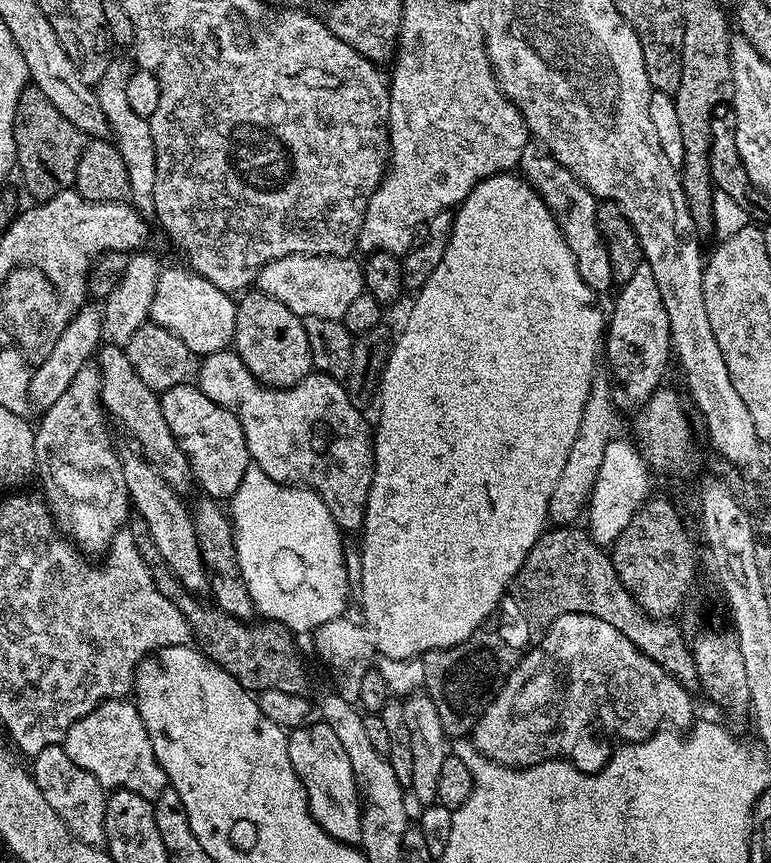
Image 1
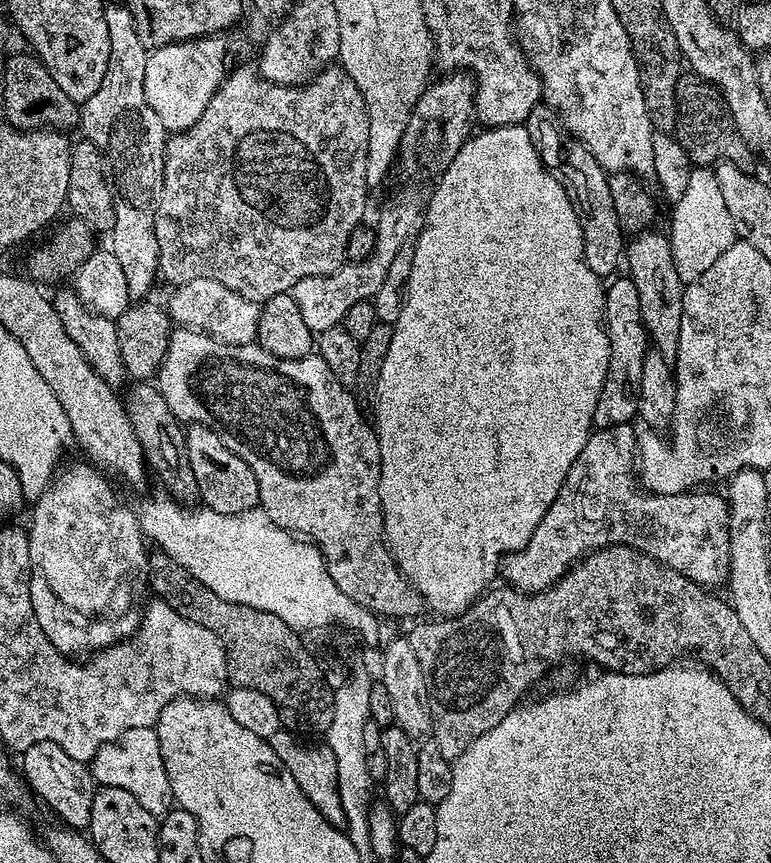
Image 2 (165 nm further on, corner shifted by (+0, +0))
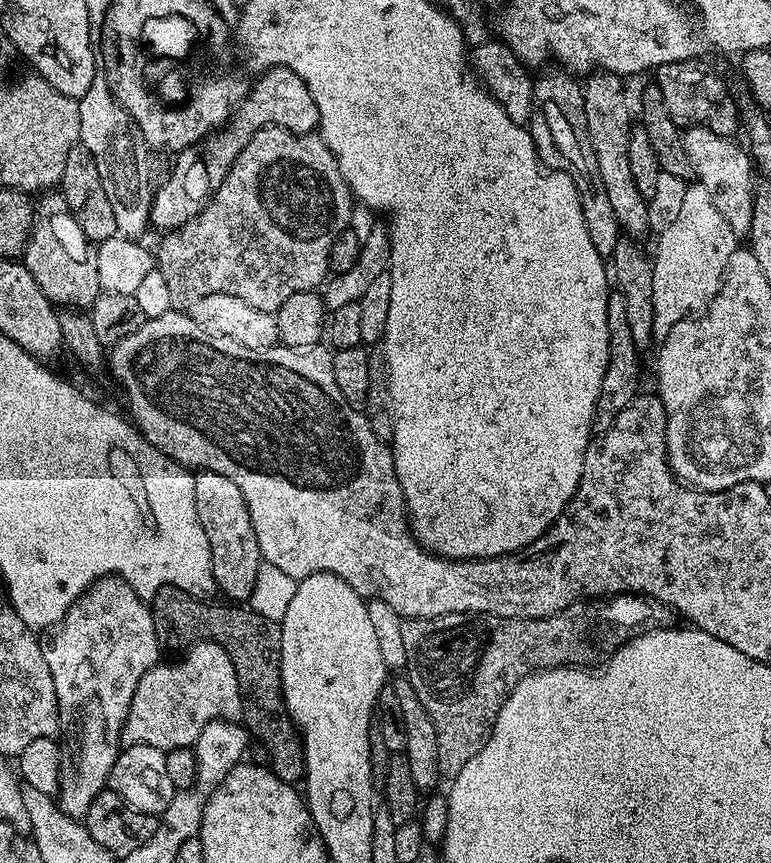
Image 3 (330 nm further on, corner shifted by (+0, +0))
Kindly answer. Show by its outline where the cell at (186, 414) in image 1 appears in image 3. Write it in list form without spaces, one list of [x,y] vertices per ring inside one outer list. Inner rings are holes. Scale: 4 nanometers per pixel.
[[[203,470],[195,473],[194,482],[194,506],[196,517],[202,526],[202,530],[208,539],[208,545],[212,551],[212,573],[216,579],[216,587],[222,593],[225,592],[227,599],[232,602],[244,602],[256,591],[256,579],[260,573],[262,557],[258,546],[258,534],[254,534],[254,522],[250,520],[250,510],[246,506],[246,498],[242,498],[242,490],[226,474],[214,474]]]

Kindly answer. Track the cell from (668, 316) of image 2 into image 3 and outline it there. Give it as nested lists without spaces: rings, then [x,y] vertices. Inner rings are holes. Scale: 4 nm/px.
[[[595,71],[583,81],[584,109],[588,119],[590,146],[596,156],[598,174],[606,186],[614,218],[618,218],[621,229],[629,237],[640,238],[649,231],[648,202],[638,194],[634,183],[634,173],[630,170],[630,134],[634,127],[632,116],[628,113],[628,100],[624,97],[625,81],[612,72]]]

